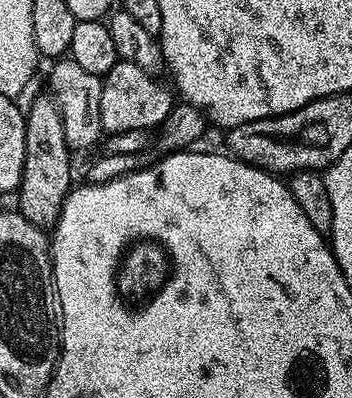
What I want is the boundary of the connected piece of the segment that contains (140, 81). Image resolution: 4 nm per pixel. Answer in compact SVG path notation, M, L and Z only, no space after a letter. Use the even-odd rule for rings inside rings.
M118 59L115 66L101 82L101 97L99 98L99 118L101 131L105 134L126 132L127 130L160 129L161 123L171 114L175 103L174 93L168 83L160 84L154 73L143 70L135 62Z

